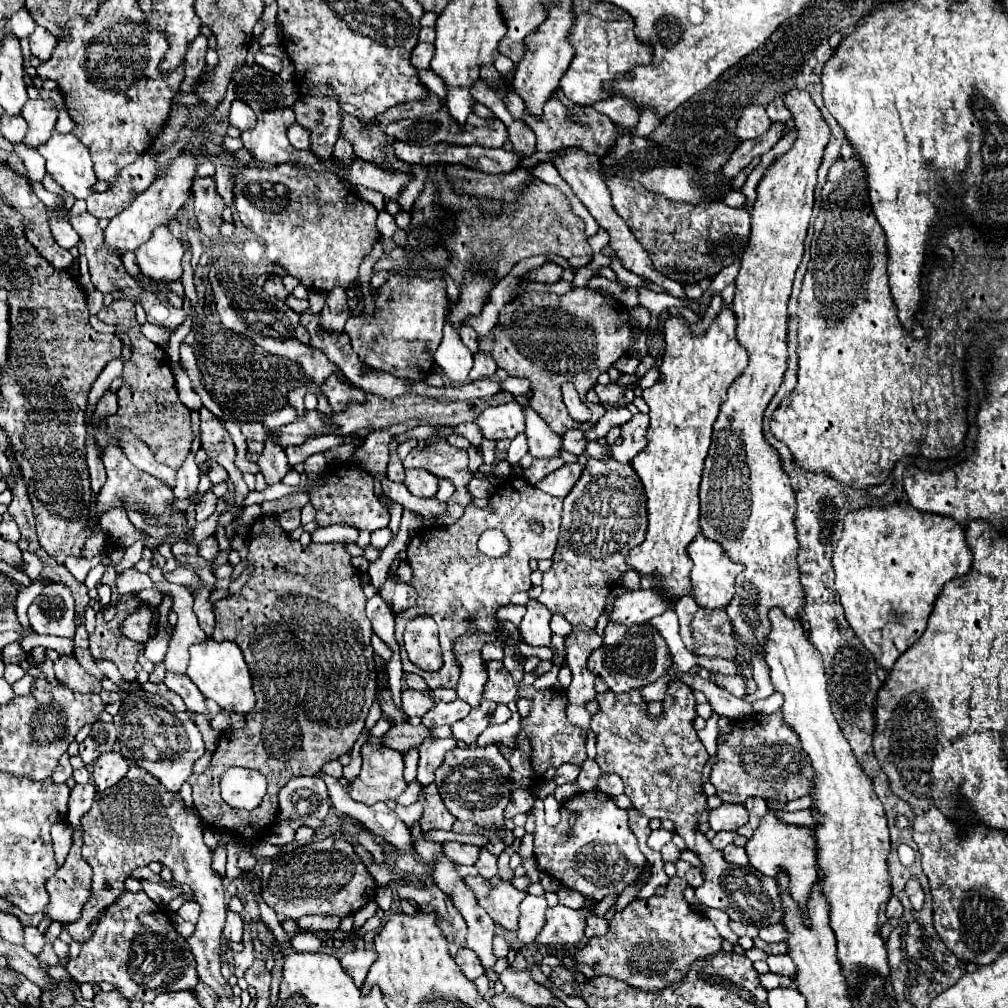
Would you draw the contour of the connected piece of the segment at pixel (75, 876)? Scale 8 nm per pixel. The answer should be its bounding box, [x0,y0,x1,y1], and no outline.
[44,830,92,924]

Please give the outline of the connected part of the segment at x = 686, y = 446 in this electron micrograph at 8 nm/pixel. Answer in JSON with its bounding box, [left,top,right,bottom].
[628,310,748,602]

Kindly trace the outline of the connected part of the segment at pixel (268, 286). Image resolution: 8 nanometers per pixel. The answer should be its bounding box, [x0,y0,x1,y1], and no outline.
[263,275,288,300]

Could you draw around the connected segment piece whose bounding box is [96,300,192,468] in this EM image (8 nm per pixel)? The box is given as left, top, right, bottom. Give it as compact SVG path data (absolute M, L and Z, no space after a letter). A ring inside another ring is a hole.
M116 300L110 306L102 308L96 316L106 324L124 326L132 342L132 358L124 364L122 386L116 392L118 412L110 420L106 420L108 428L112 432L116 432L118 428L132 430L152 448L158 462L164 462L172 468L180 468L192 444L192 428L190 410L180 402L176 392L176 382L170 370L170 356L164 348L156 346L140 332L140 326L134 316L134 302Z

